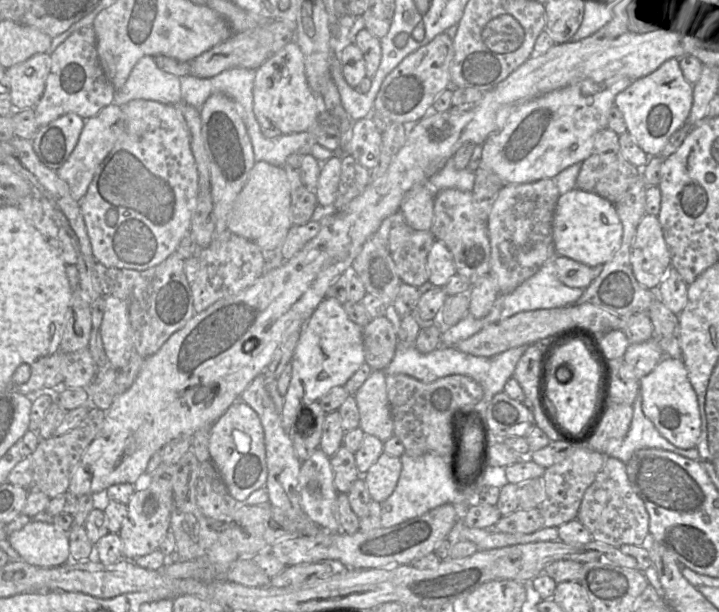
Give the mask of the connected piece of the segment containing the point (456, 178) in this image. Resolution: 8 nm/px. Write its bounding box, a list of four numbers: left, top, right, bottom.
[427,157,475,192]

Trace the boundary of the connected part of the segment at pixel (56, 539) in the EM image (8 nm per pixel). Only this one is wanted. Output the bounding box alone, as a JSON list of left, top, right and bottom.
[7,521,70,568]

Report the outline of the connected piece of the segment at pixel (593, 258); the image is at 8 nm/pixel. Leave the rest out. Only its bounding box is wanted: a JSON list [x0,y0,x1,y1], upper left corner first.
[553,188,623,267]

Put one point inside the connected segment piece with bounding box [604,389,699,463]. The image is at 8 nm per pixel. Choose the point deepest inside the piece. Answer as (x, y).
(642, 433)

